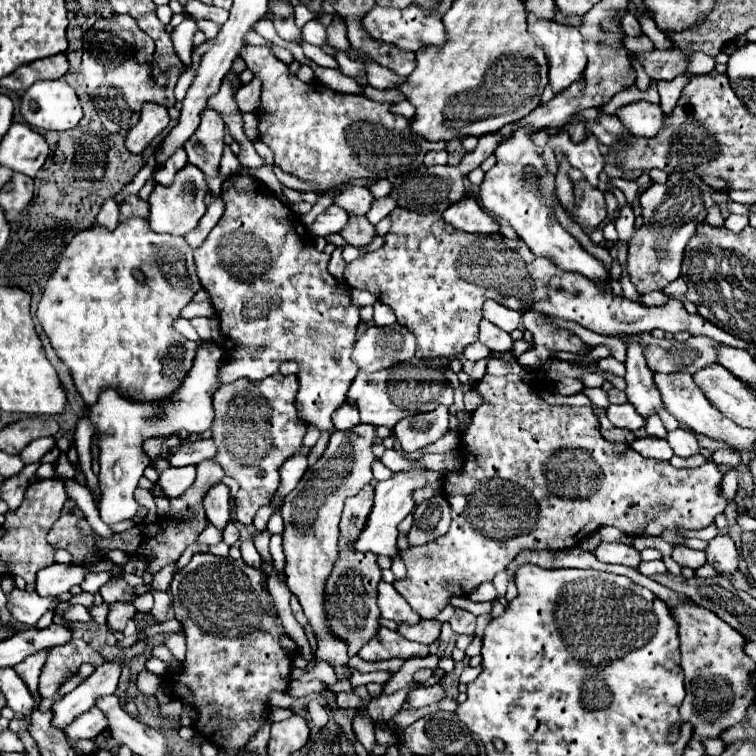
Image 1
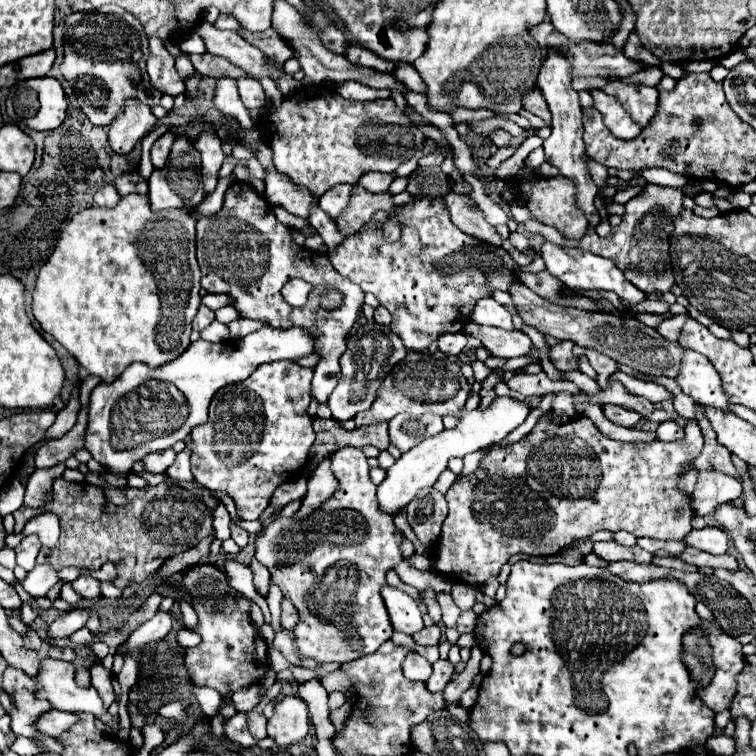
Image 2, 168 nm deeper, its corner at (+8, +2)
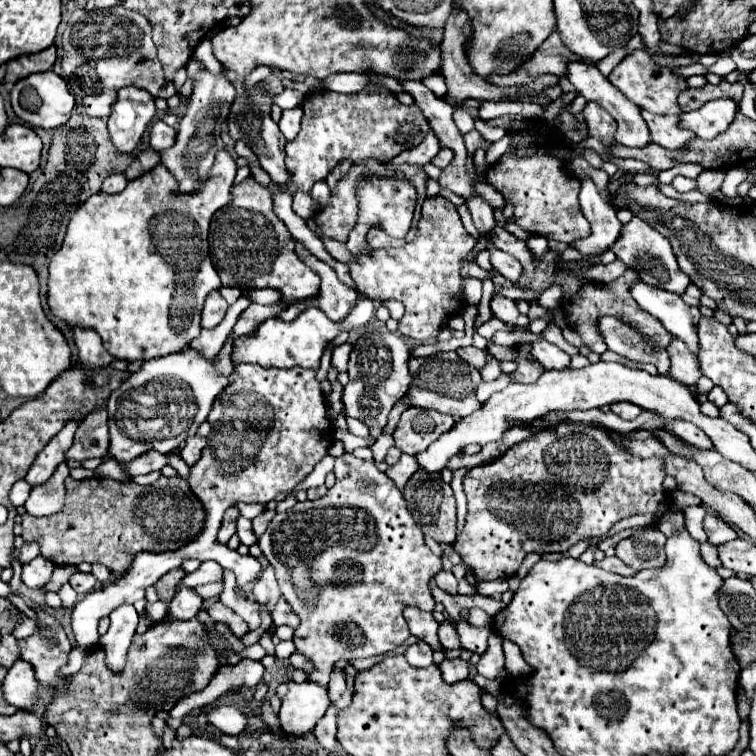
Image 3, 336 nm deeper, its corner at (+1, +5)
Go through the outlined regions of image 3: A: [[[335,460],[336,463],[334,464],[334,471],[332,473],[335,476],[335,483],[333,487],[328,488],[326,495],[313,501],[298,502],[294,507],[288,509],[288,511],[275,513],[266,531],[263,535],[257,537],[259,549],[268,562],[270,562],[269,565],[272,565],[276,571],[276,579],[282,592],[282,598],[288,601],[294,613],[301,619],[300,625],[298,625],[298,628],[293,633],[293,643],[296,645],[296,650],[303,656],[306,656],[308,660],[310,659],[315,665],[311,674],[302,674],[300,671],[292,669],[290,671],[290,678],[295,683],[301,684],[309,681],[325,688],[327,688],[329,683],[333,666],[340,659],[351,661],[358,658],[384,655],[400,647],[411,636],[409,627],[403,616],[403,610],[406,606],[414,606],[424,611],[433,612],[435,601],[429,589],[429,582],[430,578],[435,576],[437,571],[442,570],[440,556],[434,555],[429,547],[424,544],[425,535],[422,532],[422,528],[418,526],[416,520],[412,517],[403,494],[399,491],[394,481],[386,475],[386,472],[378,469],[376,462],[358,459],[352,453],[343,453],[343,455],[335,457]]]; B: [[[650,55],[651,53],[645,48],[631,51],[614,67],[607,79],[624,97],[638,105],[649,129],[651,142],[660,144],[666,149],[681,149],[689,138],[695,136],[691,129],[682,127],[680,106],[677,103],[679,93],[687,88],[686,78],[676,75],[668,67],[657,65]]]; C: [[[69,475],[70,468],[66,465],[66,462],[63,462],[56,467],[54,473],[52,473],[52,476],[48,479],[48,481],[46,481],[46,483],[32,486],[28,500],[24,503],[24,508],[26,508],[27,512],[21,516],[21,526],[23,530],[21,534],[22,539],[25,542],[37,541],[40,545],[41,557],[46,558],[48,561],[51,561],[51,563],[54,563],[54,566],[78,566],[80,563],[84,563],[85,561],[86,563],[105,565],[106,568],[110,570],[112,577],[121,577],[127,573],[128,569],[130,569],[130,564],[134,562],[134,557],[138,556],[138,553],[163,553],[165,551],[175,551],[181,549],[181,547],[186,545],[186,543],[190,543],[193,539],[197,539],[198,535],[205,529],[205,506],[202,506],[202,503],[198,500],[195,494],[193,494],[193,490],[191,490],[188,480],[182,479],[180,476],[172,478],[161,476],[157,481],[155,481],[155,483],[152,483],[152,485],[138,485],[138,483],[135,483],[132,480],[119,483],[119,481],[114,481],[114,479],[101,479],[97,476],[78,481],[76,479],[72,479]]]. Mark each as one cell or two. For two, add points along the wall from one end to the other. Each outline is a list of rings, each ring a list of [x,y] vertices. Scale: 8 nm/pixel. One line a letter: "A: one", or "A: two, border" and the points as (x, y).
A: one
B: two, border (641, 110), (645, 108), (655, 113), (679, 114)
C: two, border (69, 476), (64, 480), (66, 493), (62, 508), (49, 515), (26, 512)

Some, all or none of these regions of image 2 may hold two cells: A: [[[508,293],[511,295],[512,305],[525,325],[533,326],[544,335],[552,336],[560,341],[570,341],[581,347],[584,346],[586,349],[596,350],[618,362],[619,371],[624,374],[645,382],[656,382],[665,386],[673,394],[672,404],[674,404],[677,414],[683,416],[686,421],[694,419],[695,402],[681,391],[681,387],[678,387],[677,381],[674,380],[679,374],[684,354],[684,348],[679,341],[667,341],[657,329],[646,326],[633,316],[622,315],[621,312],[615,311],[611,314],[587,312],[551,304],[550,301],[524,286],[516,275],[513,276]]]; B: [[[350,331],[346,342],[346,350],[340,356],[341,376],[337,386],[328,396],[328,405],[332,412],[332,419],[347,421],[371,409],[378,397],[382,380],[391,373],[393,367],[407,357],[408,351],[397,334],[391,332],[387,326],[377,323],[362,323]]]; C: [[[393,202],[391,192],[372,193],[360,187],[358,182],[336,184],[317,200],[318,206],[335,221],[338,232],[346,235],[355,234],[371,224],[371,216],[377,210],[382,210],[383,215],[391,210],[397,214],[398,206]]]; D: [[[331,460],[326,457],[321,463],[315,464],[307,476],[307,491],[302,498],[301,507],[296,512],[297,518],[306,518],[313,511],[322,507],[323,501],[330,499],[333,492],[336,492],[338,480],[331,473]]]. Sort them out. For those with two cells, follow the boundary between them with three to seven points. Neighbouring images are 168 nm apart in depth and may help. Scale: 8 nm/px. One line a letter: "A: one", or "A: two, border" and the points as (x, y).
A: two, border (618, 364), (625, 363), (642, 373), (666, 376), (673, 379)
B: one
C: two, border (352, 184), (349, 201), (335, 221)
D: one

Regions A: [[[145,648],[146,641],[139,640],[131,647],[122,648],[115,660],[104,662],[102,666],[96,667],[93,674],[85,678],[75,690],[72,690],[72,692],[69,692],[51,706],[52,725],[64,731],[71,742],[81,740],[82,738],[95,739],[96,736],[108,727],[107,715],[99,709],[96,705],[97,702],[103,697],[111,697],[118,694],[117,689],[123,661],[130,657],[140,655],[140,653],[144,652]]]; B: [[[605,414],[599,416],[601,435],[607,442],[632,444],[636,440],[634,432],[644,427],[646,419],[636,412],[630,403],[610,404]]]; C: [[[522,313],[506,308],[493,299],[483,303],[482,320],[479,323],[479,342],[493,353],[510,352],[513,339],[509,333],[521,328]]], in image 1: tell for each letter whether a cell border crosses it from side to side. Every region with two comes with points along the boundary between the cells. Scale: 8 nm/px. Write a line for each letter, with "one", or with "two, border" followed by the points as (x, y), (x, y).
A: two, border (95, 705), (81, 713), (63, 730)
B: two, border (606, 418), (616, 427), (633, 432)
C: two, border (482, 319), (494, 323), (508, 333)

